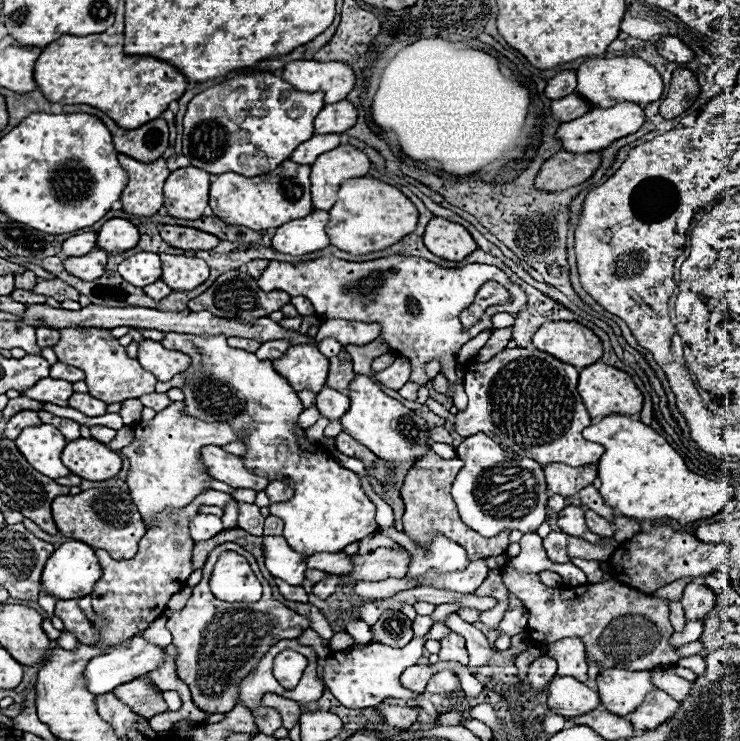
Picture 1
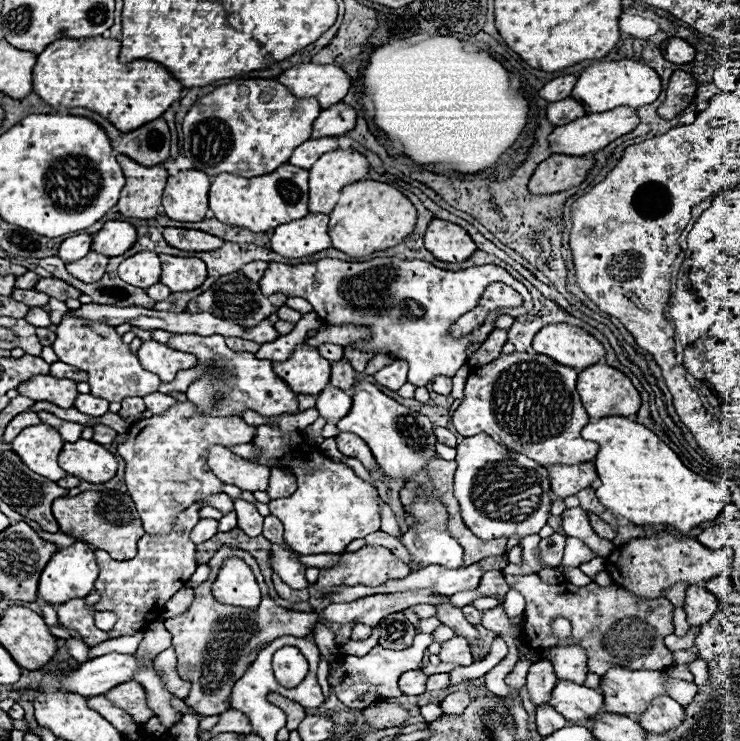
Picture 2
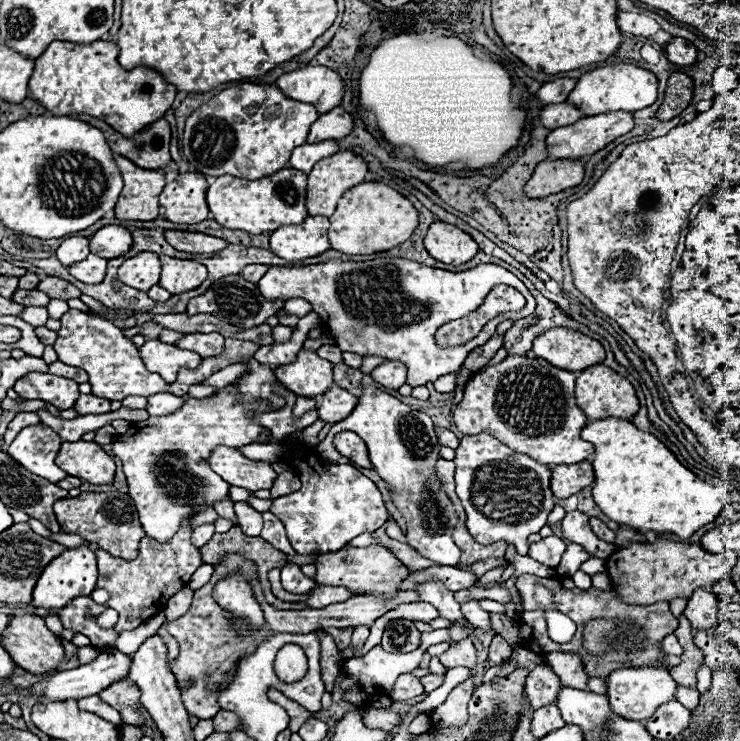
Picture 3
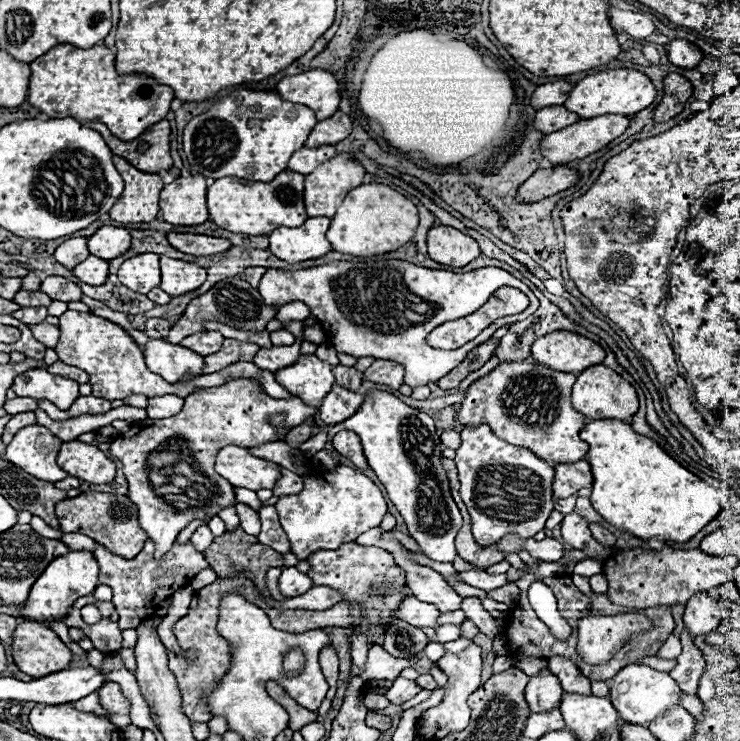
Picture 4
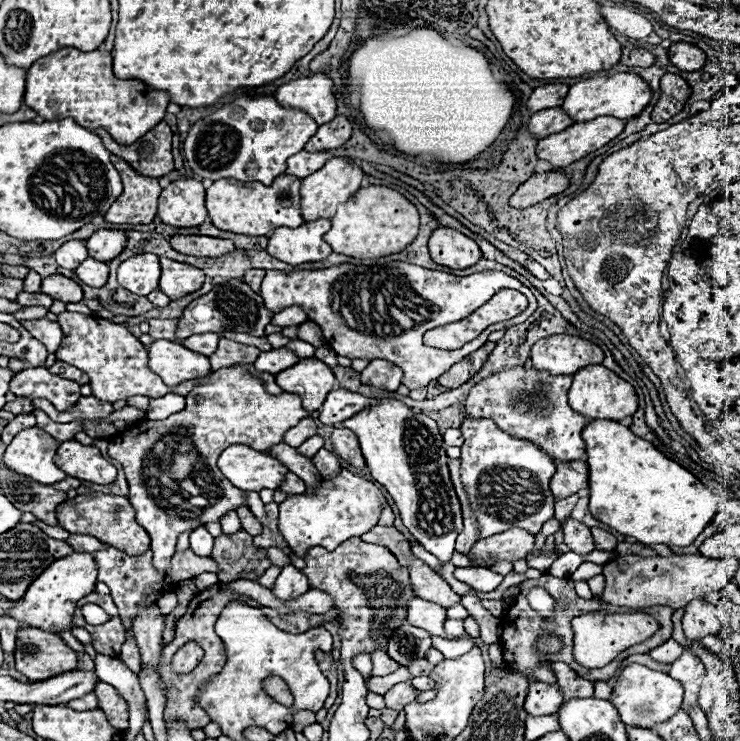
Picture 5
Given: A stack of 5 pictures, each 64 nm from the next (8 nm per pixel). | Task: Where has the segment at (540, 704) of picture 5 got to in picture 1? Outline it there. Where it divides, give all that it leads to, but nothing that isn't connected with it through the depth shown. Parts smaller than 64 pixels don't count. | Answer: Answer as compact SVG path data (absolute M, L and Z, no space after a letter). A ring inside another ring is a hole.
M540 656L540 658L536 658L536 660L530 664L530 670L528 670L530 688L532 688L534 692L546 690L554 674L556 674L556 660L554 660L554 658L550 658L550 656Z

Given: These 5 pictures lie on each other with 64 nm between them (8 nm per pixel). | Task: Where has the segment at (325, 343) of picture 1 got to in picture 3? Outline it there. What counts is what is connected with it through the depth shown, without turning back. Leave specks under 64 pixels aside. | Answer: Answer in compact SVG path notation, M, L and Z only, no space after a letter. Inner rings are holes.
M320 346L318 350L318 356L320 358L326 358L326 360L330 360L332 364L338 364L338 362L342 362L342 350L338 348L338 346Z

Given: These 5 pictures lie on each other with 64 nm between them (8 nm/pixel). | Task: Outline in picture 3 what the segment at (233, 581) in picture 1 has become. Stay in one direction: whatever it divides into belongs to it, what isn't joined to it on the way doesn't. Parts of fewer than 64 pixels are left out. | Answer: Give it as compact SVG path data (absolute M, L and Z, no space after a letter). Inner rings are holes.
M230 572L226 574L216 586L214 586L214 600L226 608L232 610L234 616L244 618L250 626L258 626L262 618L262 610L258 600L254 598L252 586L248 578L242 572Z

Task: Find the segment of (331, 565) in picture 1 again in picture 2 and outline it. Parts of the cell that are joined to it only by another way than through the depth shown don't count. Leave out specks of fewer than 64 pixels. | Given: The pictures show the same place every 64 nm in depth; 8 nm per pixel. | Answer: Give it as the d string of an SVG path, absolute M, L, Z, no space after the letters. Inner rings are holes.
M310 554L310 556L300 556L300 562L306 568L332 568L340 564L340 554Z

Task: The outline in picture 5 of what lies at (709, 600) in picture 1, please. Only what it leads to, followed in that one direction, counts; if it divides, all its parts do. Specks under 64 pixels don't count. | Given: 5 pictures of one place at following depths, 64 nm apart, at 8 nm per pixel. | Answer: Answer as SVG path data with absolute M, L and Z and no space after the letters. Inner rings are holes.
M696 598L686 606L682 626L688 640L700 640L708 634L718 634L718 630L722 628L720 620L716 618L716 606L706 602L704 598Z

